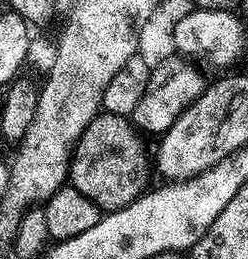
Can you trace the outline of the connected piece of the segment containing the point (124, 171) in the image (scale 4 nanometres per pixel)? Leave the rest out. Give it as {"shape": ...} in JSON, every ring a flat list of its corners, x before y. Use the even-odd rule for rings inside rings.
{"shape":[[104,112,98,114,91,124,87,124,72,147,68,185,83,192,83,196,87,196,87,200,94,202,102,212,118,210,131,204,143,190,141,165,145,162,145,150,136,137,138,135,129,118]]}

